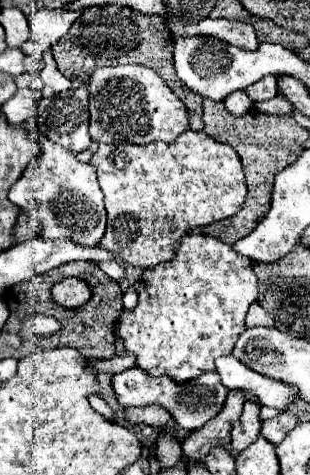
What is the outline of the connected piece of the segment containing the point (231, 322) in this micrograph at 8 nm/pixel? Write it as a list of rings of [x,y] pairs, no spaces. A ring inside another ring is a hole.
[[[188,234],[182,238],[180,244],[174,246],[174,258],[170,262],[162,262],[154,268],[146,268],[140,282],[144,284],[144,288],[138,290],[138,304],[132,308],[132,310],[122,310],[116,318],[116,334],[122,338],[124,342],[124,348],[134,354],[136,358],[136,368],[144,370],[148,376],[168,376],[172,378],[176,384],[184,384],[184,382],[190,382],[194,378],[198,378],[200,374],[208,372],[208,370],[214,370],[214,360],[220,358],[220,356],[228,356],[234,348],[234,342],[238,340],[238,336],[242,334],[244,330],[244,318],[246,318],[246,312],[250,308],[250,304],[254,304],[258,300],[258,278],[252,270],[252,260],[238,254],[230,244],[222,242],[220,238],[212,238],[212,236],[204,236],[204,234]]]

